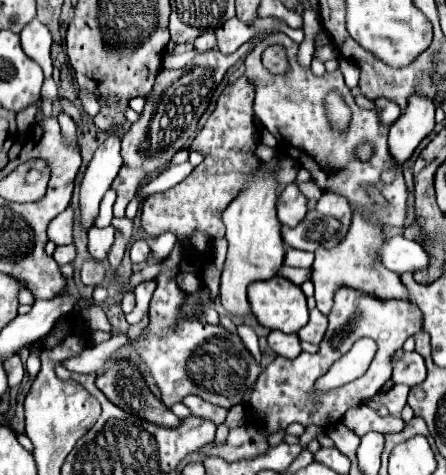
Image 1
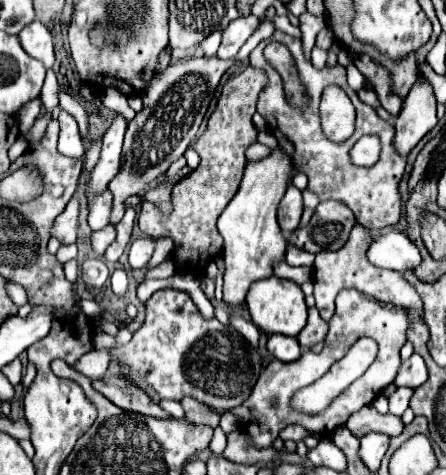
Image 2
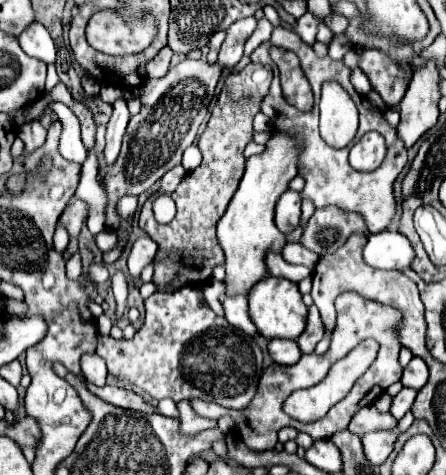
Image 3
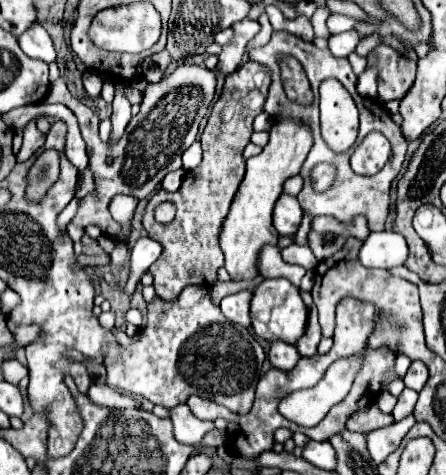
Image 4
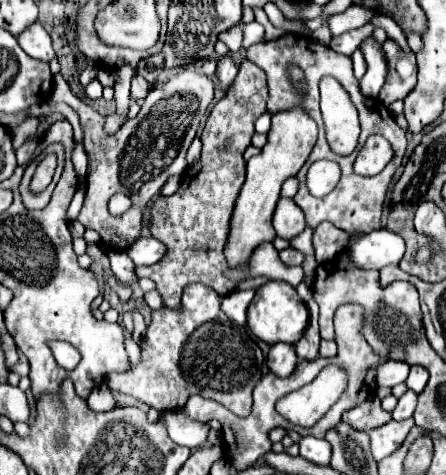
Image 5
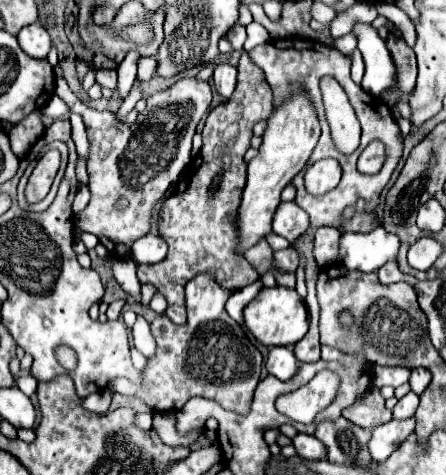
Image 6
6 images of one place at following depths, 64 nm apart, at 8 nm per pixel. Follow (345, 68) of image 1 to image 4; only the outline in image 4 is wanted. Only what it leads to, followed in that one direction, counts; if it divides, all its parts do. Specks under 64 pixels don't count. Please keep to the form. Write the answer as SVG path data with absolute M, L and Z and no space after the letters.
M370 66L366 68L364 74L358 76L358 94L366 96L366 98L376 98L376 88L378 88L378 68Z

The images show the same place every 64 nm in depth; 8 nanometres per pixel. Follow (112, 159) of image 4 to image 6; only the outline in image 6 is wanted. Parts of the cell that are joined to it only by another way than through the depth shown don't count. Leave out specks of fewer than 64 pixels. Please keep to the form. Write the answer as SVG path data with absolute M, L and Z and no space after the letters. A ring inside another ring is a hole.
M64 78L56 80L56 96L60 96L70 112L76 112L82 116L86 130L88 130L88 138L90 138L90 160L88 160L88 188L92 192L92 200L90 204L76 216L78 228L82 232L92 232L98 236L98 240L108 248L108 252L114 258L128 258L132 244L136 238L148 234L150 230L150 222L152 222L152 214L154 208L164 200L166 190L170 188L170 184L174 184L178 180L178 176L182 174L182 170L188 166L190 162L190 150L192 150L192 136L196 132L196 126L200 122L200 118L204 116L204 112L210 106L212 100L212 90L206 82L196 82L194 78L180 78L172 88L162 90L154 96L150 96L146 102L146 110L142 114L138 114L134 124L122 124L116 120L116 116L108 110L100 112L94 110L90 106L86 106L84 102L80 102L76 98L76 94L70 92L68 84ZM118 200L126 200L128 206L126 208L118 208Z

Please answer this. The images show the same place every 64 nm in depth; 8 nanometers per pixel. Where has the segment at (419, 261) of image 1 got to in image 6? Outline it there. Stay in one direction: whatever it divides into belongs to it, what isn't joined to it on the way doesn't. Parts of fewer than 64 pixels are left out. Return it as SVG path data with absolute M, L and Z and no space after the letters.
M382 226L374 228L368 234L346 232L340 238L338 264L350 270L374 272L384 266L388 260L396 260L400 240L386 232Z

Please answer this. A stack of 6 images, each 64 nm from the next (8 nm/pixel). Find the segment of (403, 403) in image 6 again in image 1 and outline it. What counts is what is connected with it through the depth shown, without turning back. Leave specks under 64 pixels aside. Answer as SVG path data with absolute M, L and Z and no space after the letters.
M396 384L396 386L392 386L388 392L379 392L370 398L366 404L376 411L381 405L384 405L390 410L392 416L400 416L402 408L406 406L408 392L410 392L408 386L404 386L404 384Z

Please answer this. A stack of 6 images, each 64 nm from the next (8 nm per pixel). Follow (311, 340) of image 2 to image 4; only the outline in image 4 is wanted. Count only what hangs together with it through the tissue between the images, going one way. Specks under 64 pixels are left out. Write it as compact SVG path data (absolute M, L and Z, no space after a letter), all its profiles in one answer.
M310 306L310 314L308 314L308 326L304 336L298 340L296 348L300 352L300 356L314 356L318 342L320 342L320 324L318 324L318 312L314 306Z

